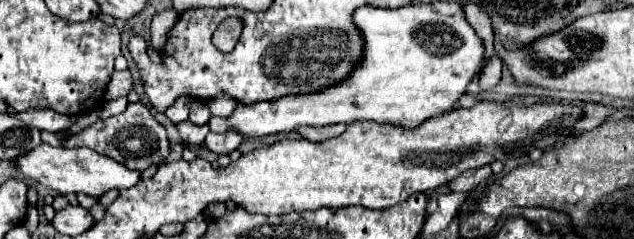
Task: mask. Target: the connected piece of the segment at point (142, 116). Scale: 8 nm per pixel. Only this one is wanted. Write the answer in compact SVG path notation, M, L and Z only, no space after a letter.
M130 102L122 114L106 118L106 120L98 120L96 124L80 130L78 134L68 136L64 146L66 148L86 146L90 150L106 154L106 156L114 158L116 162L120 162L132 170L140 170L140 172L144 172L150 166L164 164L170 154L170 142L166 138L164 126L150 114L150 110L142 102Z

